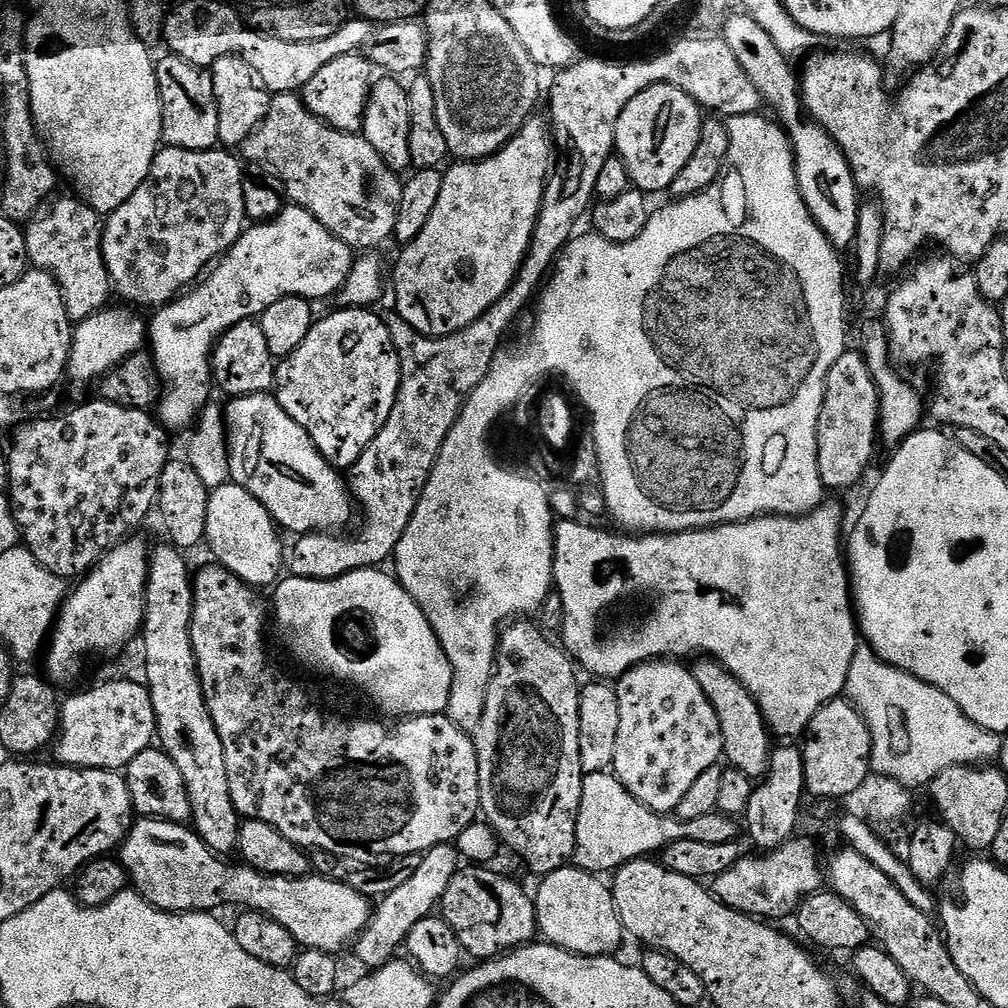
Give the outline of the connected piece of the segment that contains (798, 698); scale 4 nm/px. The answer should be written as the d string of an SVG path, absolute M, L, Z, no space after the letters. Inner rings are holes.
M825 502L819 508L814 508L810 512L805 512L803 516L774 516L765 514L763 516L755 517L751 520L742 520L738 524L718 524L714 528L695 528L692 532L665 532L663 534L624 534L628 536L615 536L612 532L607 532L604 528L591 528L588 524L579 524L576 520L564 520L555 525L554 528L554 566L552 567L552 578L554 581L555 591L560 591L560 608L564 611L564 640L562 639L562 647L573 661L581 669L585 668L589 672L589 677L592 678L619 678L627 674L634 666L645 664L648 660L659 660L661 658L692 658L697 654L712 657L713 660L719 660L720 663L726 666L726 670L730 670L730 674L734 674L734 678L738 678L742 682L742 686L746 686L746 690L750 690L750 694L758 702L758 706L762 710L765 722L768 723L769 729L777 737L780 738L796 738L792 736L800 736L809 731L814 714L818 714L818 710L826 702L837 699L844 692L844 683L848 677L850 670L850 662L854 658L858 647L858 620L854 615L854 601L850 591L850 577L848 575L848 565L846 563L846 548L842 543L842 536L840 540L840 523L844 520L844 512L836 504ZM640 596L644 596L644 600L648 603L648 617L644 620L644 632L640 629L640 624L636 620L628 620L628 604L632 608L636 608L640 604Z

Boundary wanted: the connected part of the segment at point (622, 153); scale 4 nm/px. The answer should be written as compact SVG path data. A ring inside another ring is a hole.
M655 84L642 90L642 94L622 110L622 118L618 118L614 149L615 155L626 162L632 184L645 194L667 193L682 166L686 166L694 155L704 122L700 105L690 98L690 94L678 90L678 86Z

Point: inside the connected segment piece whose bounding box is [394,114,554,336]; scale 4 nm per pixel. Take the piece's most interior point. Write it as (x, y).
(468, 255)

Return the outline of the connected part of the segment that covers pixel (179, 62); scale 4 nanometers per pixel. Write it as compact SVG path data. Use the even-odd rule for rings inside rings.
M164 54L156 60L156 81L162 106L162 140L167 147L211 152L217 147L218 106L214 98L211 71L194 66L182 58Z

